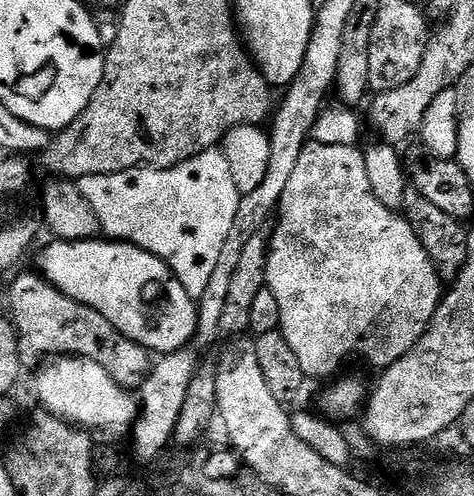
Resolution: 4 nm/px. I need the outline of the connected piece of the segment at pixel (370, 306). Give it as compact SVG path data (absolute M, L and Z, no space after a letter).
M315 141L307 143L302 149L302 157L298 157L298 165L294 169L293 176L290 177L286 192L280 198L277 221L278 227L274 233L271 232L269 238L267 288L274 293L278 306L280 306L281 321L278 329L286 337L290 349L297 354L305 378L328 377L332 374L335 376L338 373L336 371L343 363L354 356L364 359L376 366L377 369L389 367L404 357L428 331L436 308L440 306L442 276L403 214L390 210L370 191L370 177L366 173L364 151L359 146L347 147L341 143L318 143Z

